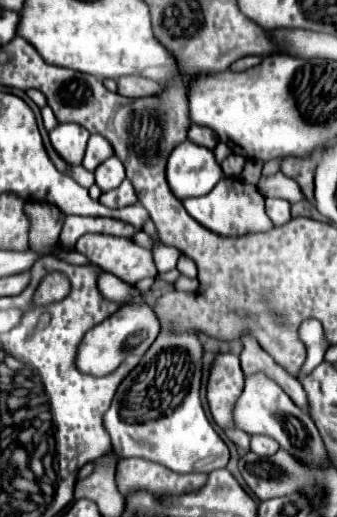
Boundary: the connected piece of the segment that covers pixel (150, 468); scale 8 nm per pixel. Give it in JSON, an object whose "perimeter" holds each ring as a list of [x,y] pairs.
{"perimeter":[[[123,458],[117,470],[117,488],[125,494],[125,488],[131,490],[147,488],[157,496],[163,494],[181,494],[197,490],[205,484],[205,474],[177,474],[161,464],[153,464],[143,458]]]}

